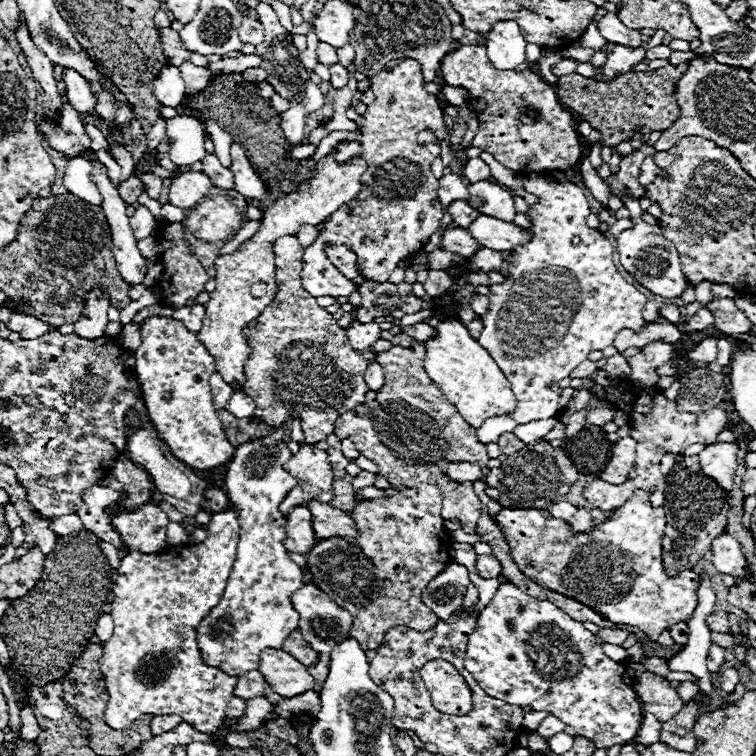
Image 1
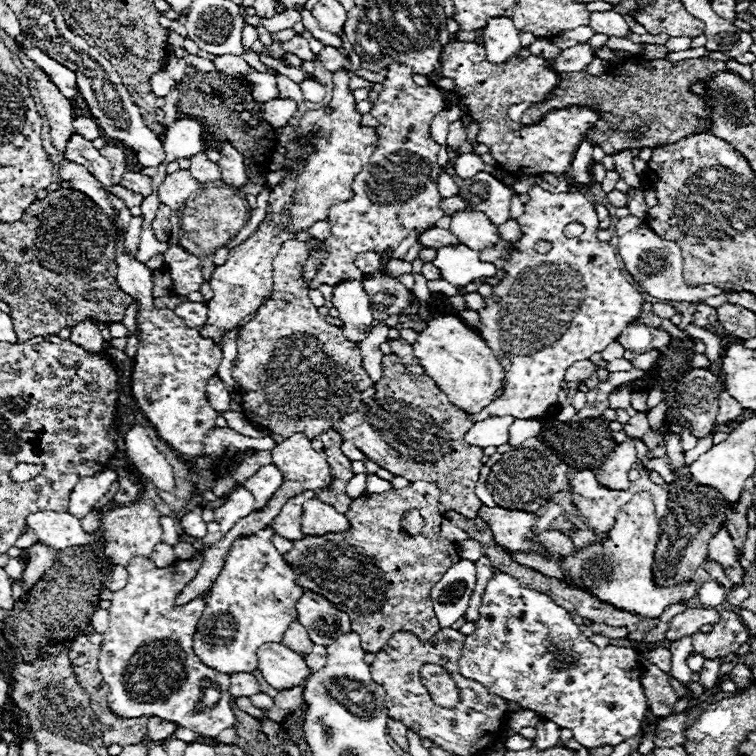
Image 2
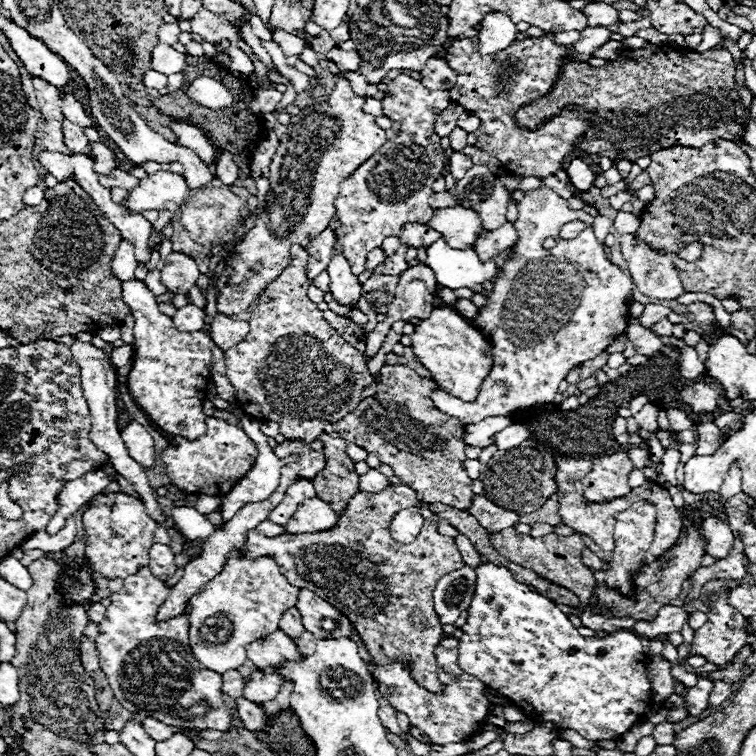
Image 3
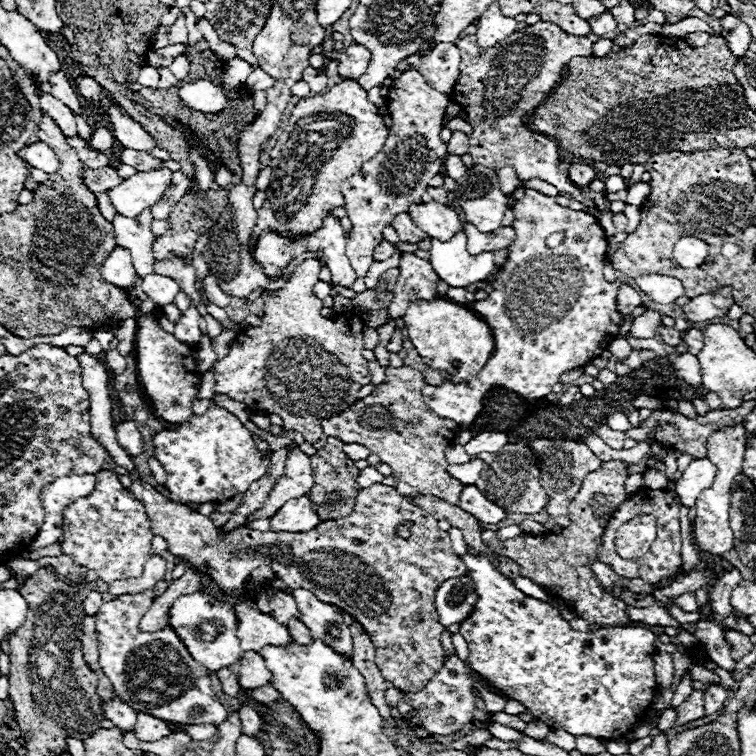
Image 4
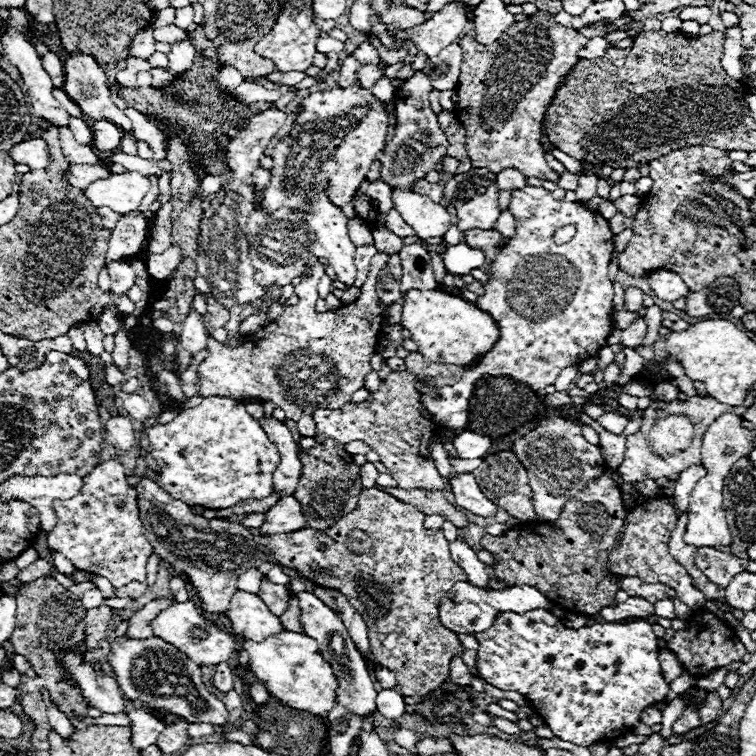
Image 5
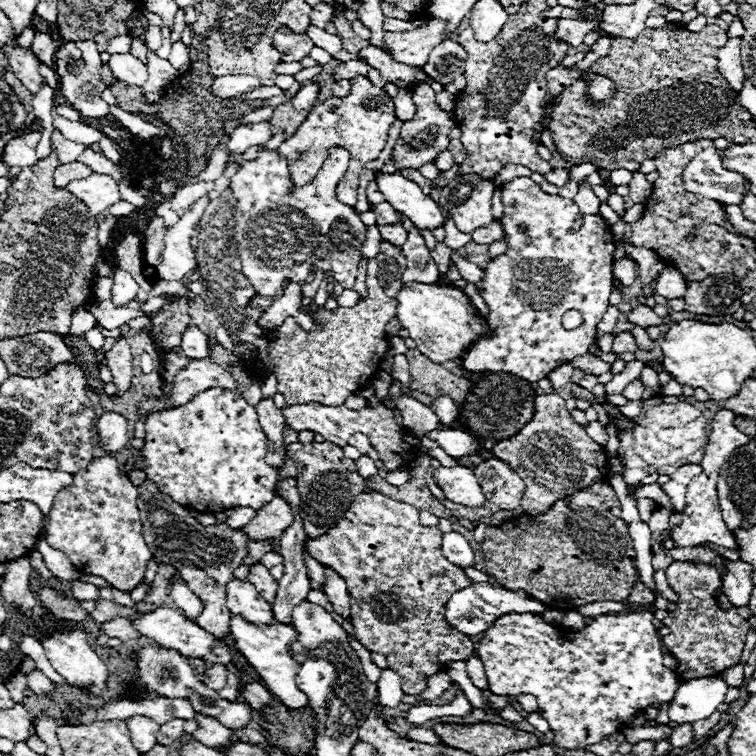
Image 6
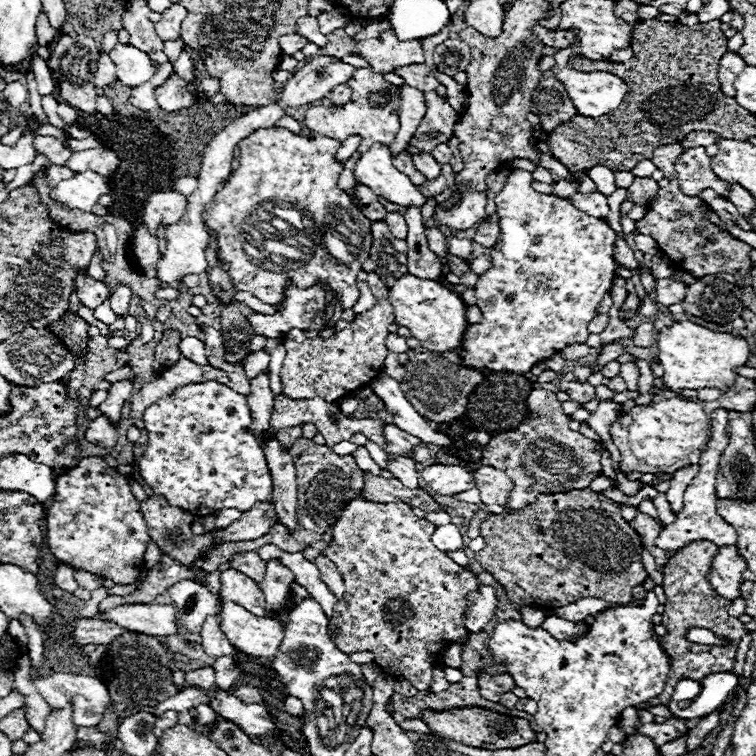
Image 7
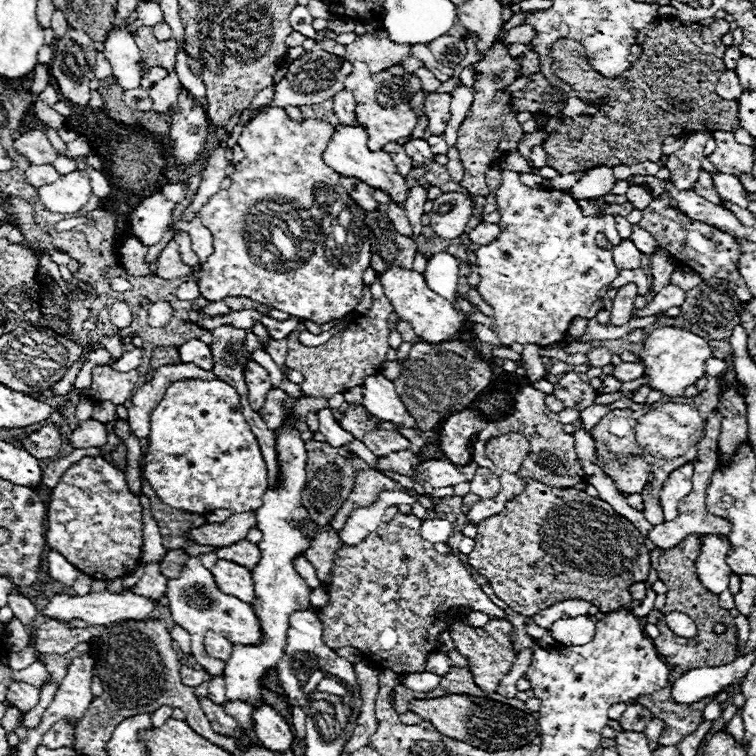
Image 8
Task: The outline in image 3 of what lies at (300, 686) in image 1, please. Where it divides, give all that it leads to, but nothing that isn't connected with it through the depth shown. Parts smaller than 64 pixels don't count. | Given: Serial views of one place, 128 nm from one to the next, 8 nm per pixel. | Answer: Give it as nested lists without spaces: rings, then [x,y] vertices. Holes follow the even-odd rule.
[[[280,628],[270,634],[266,640],[252,642],[246,648],[248,660],[252,660],[256,666],[272,666],[278,668],[284,660],[296,660],[300,658],[298,646],[290,636],[286,636]]]

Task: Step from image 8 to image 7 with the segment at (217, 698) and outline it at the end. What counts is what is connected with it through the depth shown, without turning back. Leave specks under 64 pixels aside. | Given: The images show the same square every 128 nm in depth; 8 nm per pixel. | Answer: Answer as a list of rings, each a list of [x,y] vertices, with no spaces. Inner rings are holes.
[[[188,688],[185,689],[184,692],[180,692],[180,694],[168,698],[166,702],[158,704],[156,708],[148,708],[148,706],[146,706],[146,708],[142,708],[142,710],[144,710],[144,712],[150,712],[150,714],[154,714],[154,716],[158,716],[158,714],[162,714],[162,712],[166,712],[166,710],[182,712],[182,710],[188,710],[188,708],[192,708],[192,706],[208,703],[209,700],[210,698],[208,698],[202,690]]]

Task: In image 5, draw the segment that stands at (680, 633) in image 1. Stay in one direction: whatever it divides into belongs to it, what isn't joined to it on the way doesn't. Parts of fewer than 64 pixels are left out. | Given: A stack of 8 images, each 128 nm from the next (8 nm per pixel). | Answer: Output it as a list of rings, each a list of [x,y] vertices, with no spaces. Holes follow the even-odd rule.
[[[630,596],[626,602],[616,604],[616,606],[606,606],[596,614],[596,620],[606,620],[606,622],[614,622],[614,620],[622,620],[622,618],[646,618],[654,614],[654,604],[650,604],[644,598],[638,596]]]

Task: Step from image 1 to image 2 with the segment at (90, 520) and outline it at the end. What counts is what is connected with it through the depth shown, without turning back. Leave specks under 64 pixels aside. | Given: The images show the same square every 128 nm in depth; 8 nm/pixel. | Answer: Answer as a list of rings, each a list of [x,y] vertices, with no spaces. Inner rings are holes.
[[[102,470],[102,474],[94,474],[90,478],[82,478],[78,486],[74,486],[70,494],[70,506],[68,512],[76,518],[84,518],[90,508],[110,490],[112,482],[116,482],[116,472],[114,470]]]

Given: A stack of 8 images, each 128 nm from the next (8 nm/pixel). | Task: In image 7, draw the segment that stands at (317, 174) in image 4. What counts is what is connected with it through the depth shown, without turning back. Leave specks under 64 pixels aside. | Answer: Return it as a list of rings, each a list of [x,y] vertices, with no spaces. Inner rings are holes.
[[[356,68],[354,76],[350,78],[350,88],[352,88],[352,100],[346,106],[312,106],[310,110],[306,110],[304,116],[304,124],[310,128],[310,132],[314,136],[328,136],[328,138],[336,138],[336,140],[344,140],[350,134],[360,134],[362,136],[362,144],[358,148],[358,152],[366,152],[370,148],[370,144],[380,142],[380,144],[390,144],[394,142],[398,130],[400,130],[400,120],[398,120],[398,112],[400,112],[400,86],[394,86],[390,82],[384,80],[382,74],[374,74],[368,68]],[[354,158],[346,164],[344,172],[340,174],[340,188],[342,188],[344,192],[348,192],[348,194],[354,190],[354,184],[356,184],[356,180],[354,180],[354,176],[352,176],[352,166],[354,166]]]

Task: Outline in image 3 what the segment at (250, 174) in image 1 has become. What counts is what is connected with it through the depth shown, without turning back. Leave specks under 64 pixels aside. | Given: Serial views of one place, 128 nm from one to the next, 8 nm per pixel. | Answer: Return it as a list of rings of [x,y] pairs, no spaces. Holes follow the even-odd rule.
[[[224,152],[224,154],[220,156],[220,160],[216,162],[216,178],[218,178],[222,184],[232,186],[232,184],[238,180],[238,174],[240,174],[240,170],[238,170],[238,166],[234,164],[232,154],[230,154],[230,152]]]

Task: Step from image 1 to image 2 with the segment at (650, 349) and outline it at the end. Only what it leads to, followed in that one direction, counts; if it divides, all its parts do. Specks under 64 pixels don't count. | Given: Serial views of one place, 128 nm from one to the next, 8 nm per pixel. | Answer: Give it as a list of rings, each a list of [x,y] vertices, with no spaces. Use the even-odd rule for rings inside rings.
[[[650,350],[650,352],[644,352],[644,354],[634,354],[630,362],[638,370],[650,370],[656,360],[658,360],[658,350]]]

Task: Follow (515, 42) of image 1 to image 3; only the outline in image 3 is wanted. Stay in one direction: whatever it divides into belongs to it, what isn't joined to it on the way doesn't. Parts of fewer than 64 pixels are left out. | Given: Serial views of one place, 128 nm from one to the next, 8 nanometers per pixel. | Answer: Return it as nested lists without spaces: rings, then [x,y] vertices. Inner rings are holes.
[[[502,12],[486,14],[478,30],[478,40],[480,40],[480,54],[484,56],[496,54],[498,50],[508,48],[512,40],[516,40],[516,26]]]

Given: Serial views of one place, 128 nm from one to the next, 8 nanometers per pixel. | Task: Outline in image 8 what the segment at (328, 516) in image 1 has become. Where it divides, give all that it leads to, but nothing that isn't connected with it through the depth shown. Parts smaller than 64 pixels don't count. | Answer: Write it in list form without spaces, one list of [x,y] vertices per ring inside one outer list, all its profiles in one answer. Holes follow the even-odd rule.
[[[254,512],[246,514],[232,514],[226,522],[216,522],[216,524],[202,524],[186,532],[186,538],[192,540],[194,544],[200,546],[230,546],[238,540],[244,540],[248,530],[256,528],[256,518]]]

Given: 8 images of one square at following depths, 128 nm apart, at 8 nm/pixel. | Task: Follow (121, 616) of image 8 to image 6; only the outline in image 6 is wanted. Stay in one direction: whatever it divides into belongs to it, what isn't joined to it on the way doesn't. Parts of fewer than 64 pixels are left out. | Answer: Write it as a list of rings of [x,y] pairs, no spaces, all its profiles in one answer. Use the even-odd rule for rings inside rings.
[[[160,606],[132,622],[142,636],[148,636],[156,644],[178,650],[190,658],[202,658],[218,644],[212,634],[206,634],[206,630],[176,608]]]

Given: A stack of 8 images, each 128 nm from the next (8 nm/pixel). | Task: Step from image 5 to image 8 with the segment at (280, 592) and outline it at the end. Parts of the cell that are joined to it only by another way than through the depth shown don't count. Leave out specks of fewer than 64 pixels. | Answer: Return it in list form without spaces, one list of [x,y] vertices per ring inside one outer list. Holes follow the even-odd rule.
[[[246,540],[246,542],[236,542],[234,546],[218,548],[216,556],[220,560],[238,562],[240,566],[246,566],[248,570],[252,570],[258,564],[258,560],[260,560],[260,550],[258,550],[256,544],[252,544],[250,540]]]

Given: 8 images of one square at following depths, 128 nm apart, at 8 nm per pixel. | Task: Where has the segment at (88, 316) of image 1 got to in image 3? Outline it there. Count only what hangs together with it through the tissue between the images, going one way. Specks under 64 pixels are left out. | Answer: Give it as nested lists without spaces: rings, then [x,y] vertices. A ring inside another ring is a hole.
[[[74,340],[72,344],[72,356],[74,360],[78,362],[80,366],[80,378],[82,378],[82,390],[84,390],[84,396],[88,398],[88,406],[90,406],[90,414],[92,414],[92,428],[90,428],[90,440],[98,446],[98,450],[102,450],[104,454],[108,454],[110,458],[110,464],[114,466],[114,470],[118,474],[122,474],[130,484],[132,488],[138,492],[140,500],[144,502],[148,514],[156,520],[156,522],[168,522],[168,514],[166,510],[158,504],[156,500],[156,494],[154,490],[150,488],[148,484],[148,476],[144,472],[144,468],[134,462],[120,438],[120,430],[118,430],[118,424],[116,424],[116,418],[118,418],[118,408],[116,408],[116,392],[118,392],[118,382],[116,382],[116,370],[114,366],[110,364],[108,356],[104,350],[88,344],[88,342],[78,342]]]

